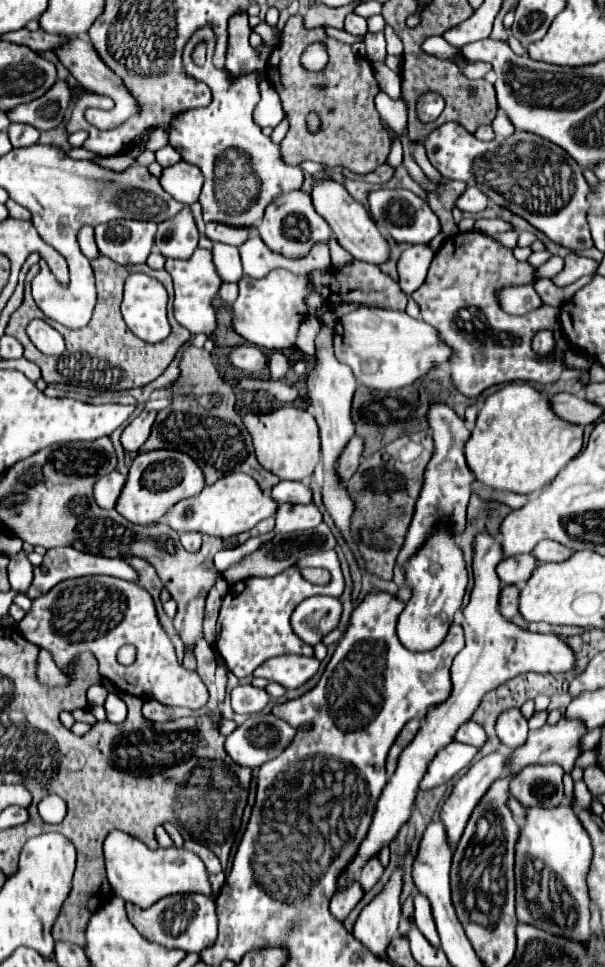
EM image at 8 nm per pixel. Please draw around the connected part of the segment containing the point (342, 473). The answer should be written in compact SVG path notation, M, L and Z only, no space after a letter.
M353 437L349 441L349 445L341 451L341 457L337 459L337 475L341 477L341 481L347 481L357 471L361 451L363 451L363 439L361 437Z

